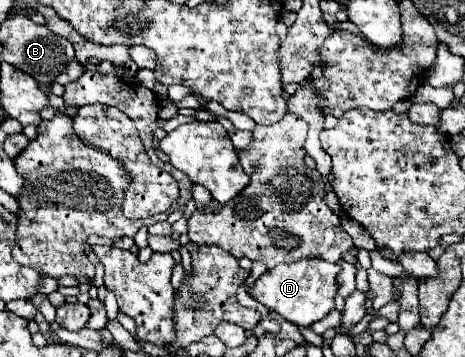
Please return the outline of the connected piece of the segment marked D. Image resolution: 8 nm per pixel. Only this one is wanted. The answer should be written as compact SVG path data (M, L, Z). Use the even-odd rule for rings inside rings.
M305 257L291 265L277 265L275 269L263 273L255 281L251 297L255 297L267 309L273 309L279 315L283 315L287 321L309 327L311 323L323 319L331 309L335 309L333 297L339 289L337 283L339 271L341 271L339 263L327 263L317 257Z

